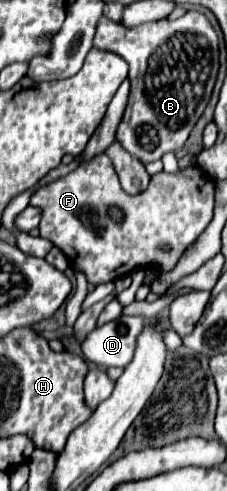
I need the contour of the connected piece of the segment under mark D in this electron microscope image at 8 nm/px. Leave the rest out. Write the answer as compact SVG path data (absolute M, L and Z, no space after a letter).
M119 317L117 321L95 327L81 345L83 357L101 367L127 367L143 327L143 317Z

